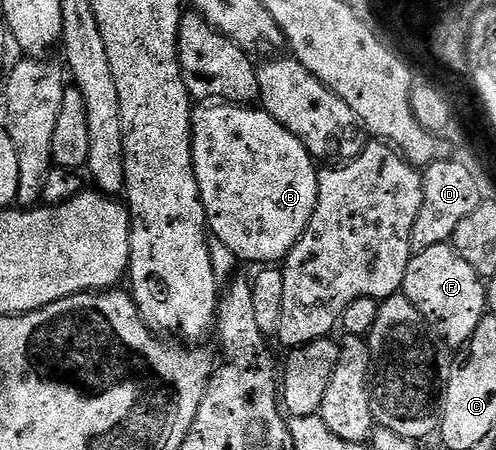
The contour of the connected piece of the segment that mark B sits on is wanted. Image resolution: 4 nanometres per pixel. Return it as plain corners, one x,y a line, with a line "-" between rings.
213,102
208,106
197,106
193,109
193,165
195,166
195,178
199,182
201,201
205,207
207,228
216,241
229,247
237,256
238,261
244,263
246,260
249,264
257,264
256,266
273,266
284,261
285,257
289,255
289,251
297,245
299,238
307,230
307,226
311,222
311,214
315,214
319,168
312,154
303,146
303,142
299,142
299,138
295,138
295,134
291,134
286,128
279,126
279,122
275,122
275,118
271,118
271,114
260,107

